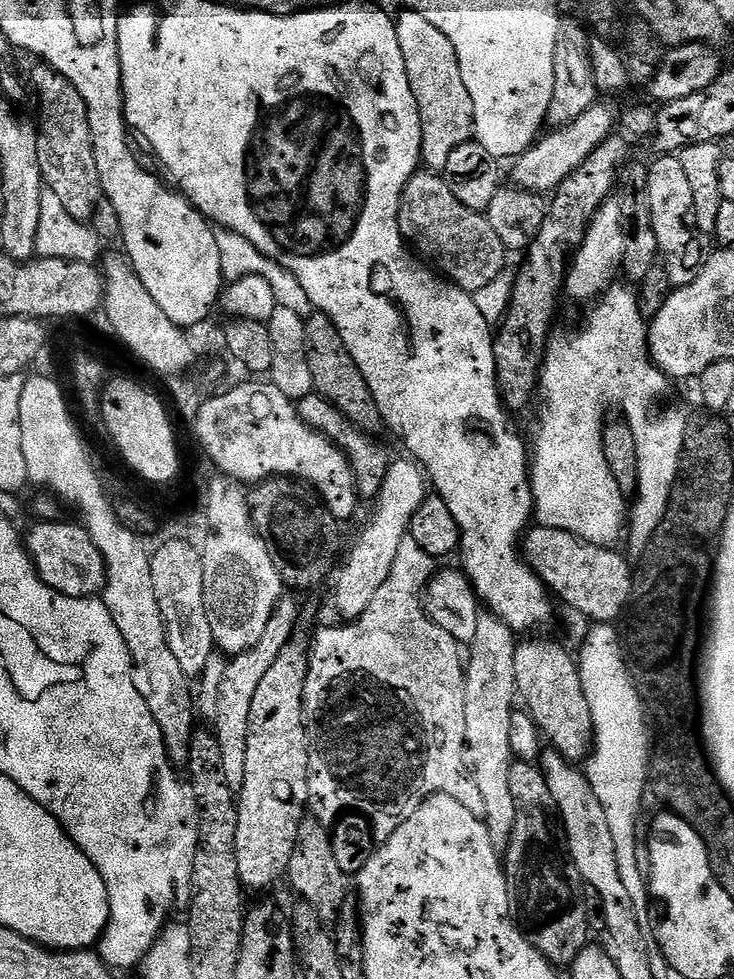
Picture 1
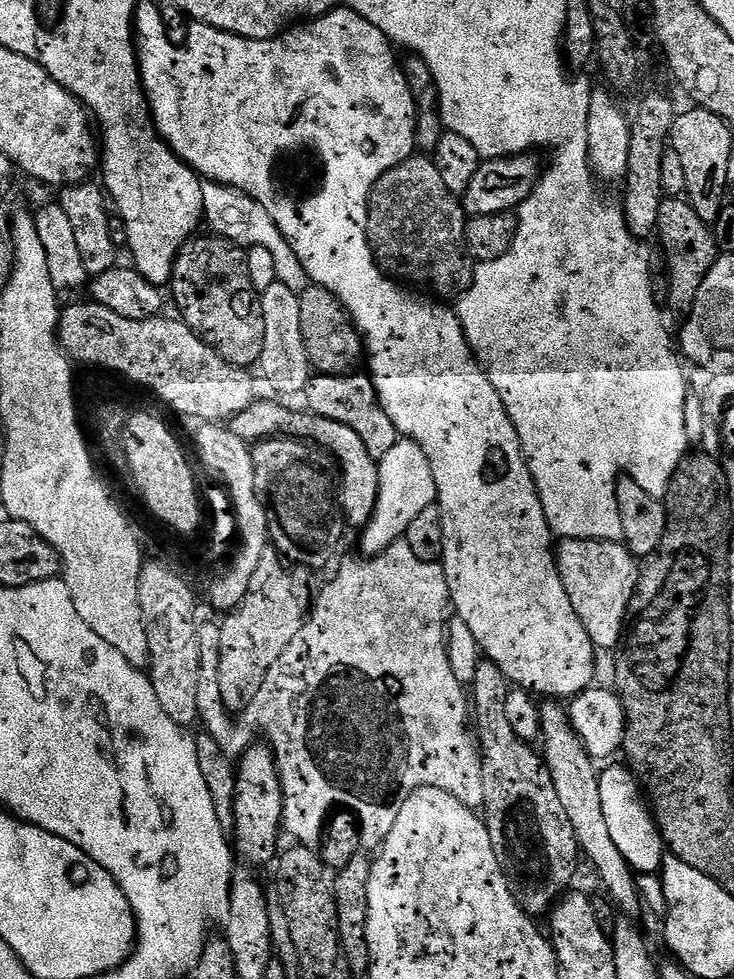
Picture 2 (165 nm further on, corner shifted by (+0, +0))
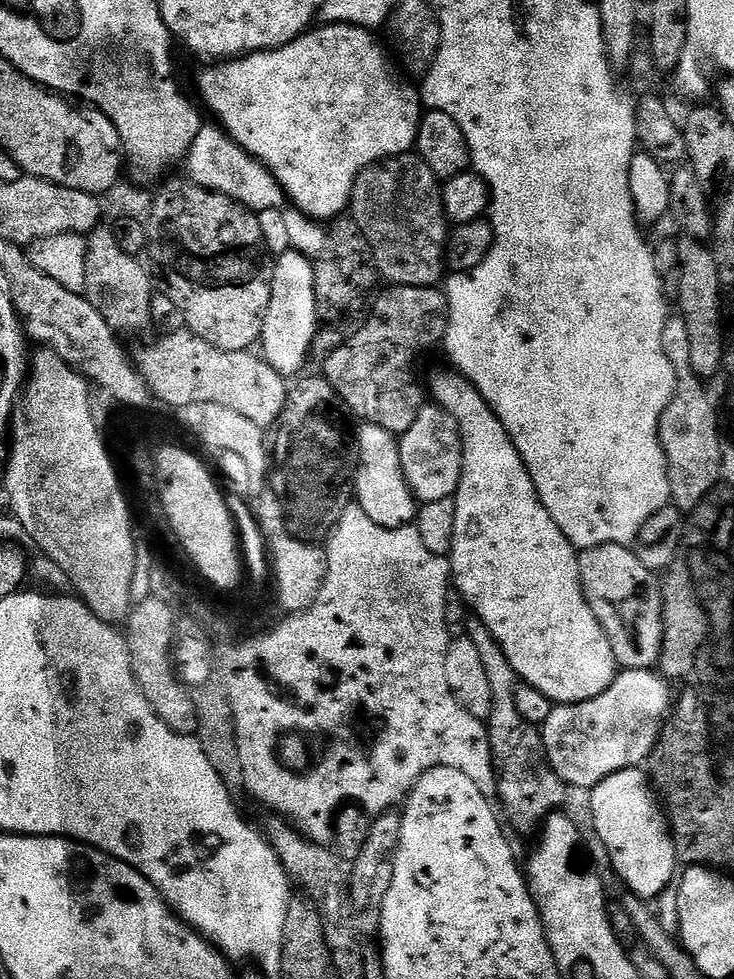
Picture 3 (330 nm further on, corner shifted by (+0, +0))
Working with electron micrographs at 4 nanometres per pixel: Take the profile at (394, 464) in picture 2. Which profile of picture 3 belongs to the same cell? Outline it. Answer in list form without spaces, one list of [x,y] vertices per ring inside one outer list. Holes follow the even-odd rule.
[[[425,403],[418,418],[414,418],[414,426],[410,426],[410,430],[399,437],[398,443],[404,477],[412,495],[420,504],[455,497],[462,478],[464,447],[454,417],[435,403]]]

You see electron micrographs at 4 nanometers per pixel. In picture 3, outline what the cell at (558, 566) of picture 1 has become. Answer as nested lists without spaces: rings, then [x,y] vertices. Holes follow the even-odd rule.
[[[603,544],[602,546],[586,548],[579,553],[579,557],[580,581],[584,587],[584,597],[590,606],[590,610],[594,610],[594,618],[598,618],[602,630],[610,638],[610,650],[614,650],[614,658],[617,665],[621,669],[629,668],[630,670],[655,669],[660,663],[660,651],[664,648],[664,594],[661,581],[650,570],[646,570],[646,566],[642,566],[642,562],[638,562],[635,551],[631,547],[623,544]]]

